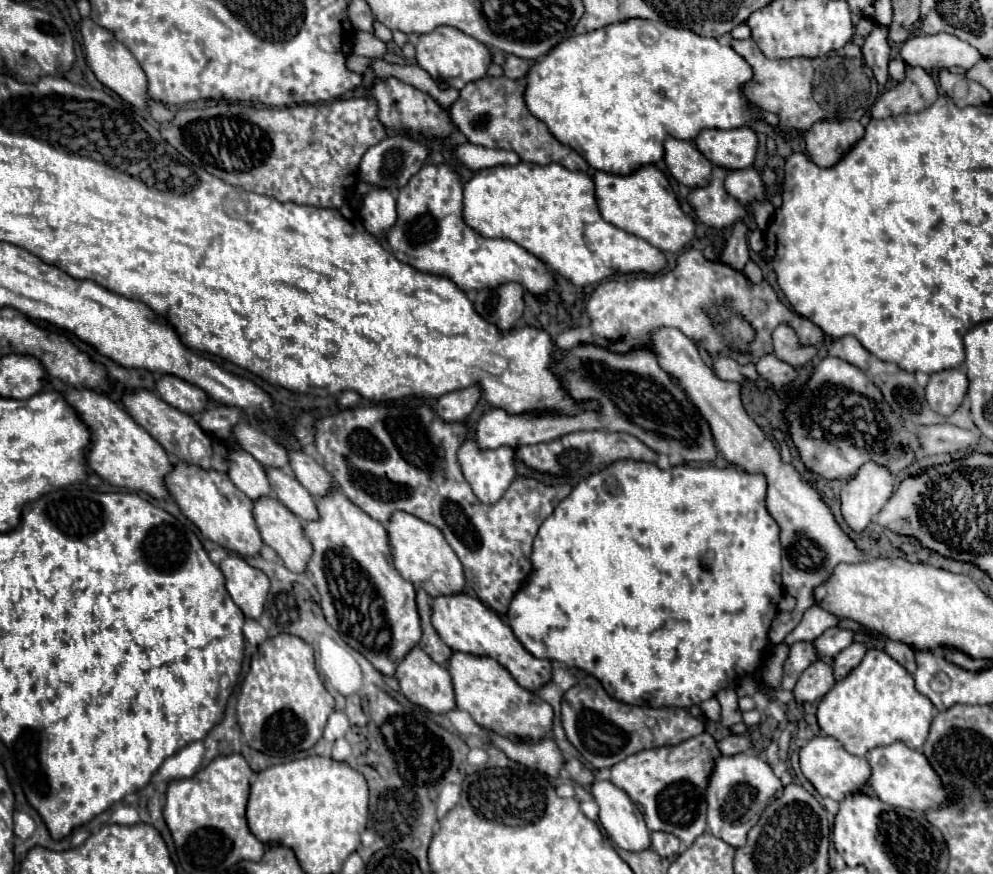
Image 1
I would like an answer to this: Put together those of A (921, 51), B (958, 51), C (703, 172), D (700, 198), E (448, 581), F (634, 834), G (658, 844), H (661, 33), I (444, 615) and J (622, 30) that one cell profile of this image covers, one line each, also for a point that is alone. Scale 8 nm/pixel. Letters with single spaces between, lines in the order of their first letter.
A B
C
D
E
F
G
H J
I

